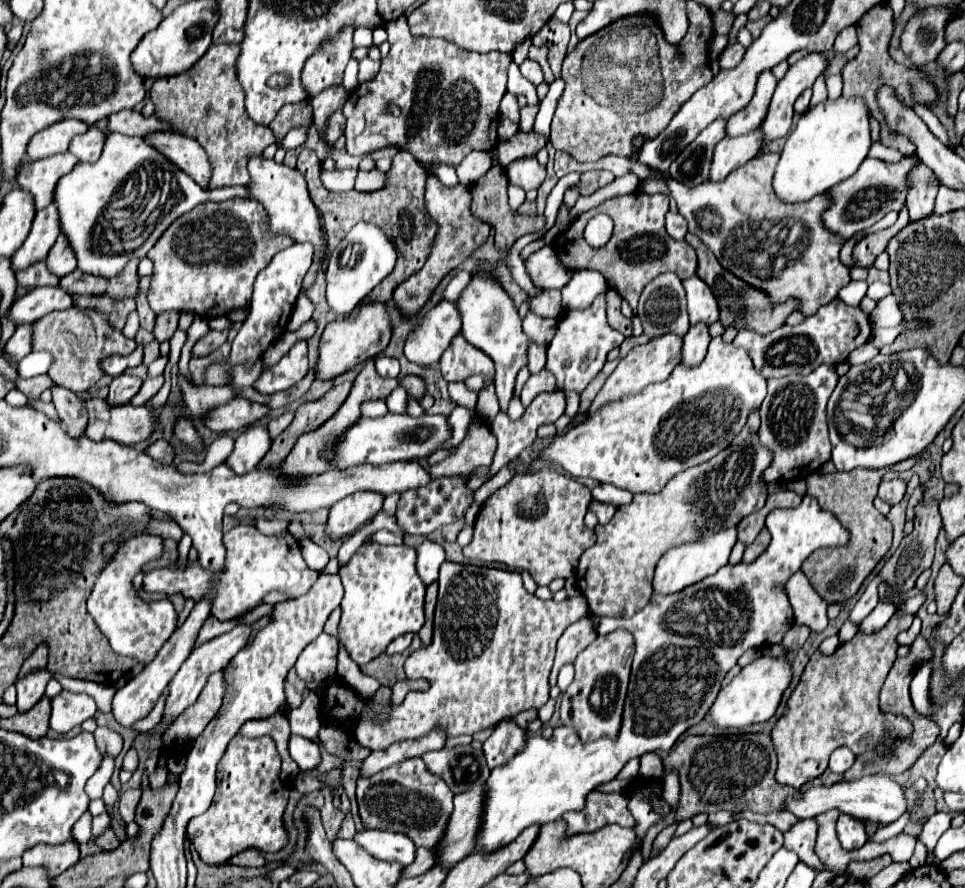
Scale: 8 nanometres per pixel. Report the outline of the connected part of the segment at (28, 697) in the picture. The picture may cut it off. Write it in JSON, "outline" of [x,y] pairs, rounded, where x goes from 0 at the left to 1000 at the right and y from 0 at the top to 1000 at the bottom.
{"outline":[[[41,752],[41,755],[35,755],[23,764],[17,766],[17,777],[19,777],[19,800],[21,802],[27,802],[31,800],[44,784],[46,784],[46,777],[48,777],[48,770],[54,766],[54,757],[50,757],[48,752]]]}

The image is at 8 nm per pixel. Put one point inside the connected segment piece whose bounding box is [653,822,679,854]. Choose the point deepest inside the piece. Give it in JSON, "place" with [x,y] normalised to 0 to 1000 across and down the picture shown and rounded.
{"place":[685,947]}

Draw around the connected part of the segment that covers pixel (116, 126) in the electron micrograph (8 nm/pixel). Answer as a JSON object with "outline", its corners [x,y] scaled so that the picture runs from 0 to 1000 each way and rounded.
{"outline":[[[124,124],[120,128],[114,128],[110,133],[110,142],[112,142],[112,149],[124,149],[133,153],[149,153],[162,146],[178,146],[174,140],[166,137],[162,131],[149,133],[141,124]]]}

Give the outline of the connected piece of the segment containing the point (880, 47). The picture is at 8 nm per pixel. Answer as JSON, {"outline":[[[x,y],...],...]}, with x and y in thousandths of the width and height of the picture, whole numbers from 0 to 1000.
{"outline":[[[920,2],[899,11],[899,16],[895,16],[895,20],[891,20],[891,25],[887,27],[887,34],[889,34],[891,61],[885,68],[881,68],[873,79],[873,86],[875,86],[873,108],[877,108],[877,110],[895,110],[902,126],[912,126],[910,119],[908,119],[906,106],[908,106],[908,99],[912,95],[916,95],[916,90],[914,90],[916,86],[922,86],[922,95],[928,101],[939,101],[941,88],[947,88],[945,83],[949,83],[949,88],[958,88],[958,83],[953,83],[951,79],[943,79],[939,74],[933,74],[920,63],[920,47],[924,43],[924,9],[922,9]]]}

